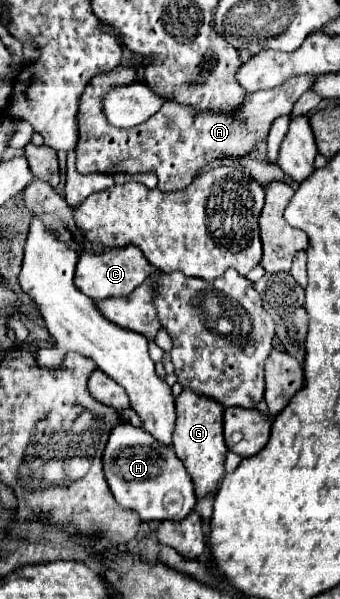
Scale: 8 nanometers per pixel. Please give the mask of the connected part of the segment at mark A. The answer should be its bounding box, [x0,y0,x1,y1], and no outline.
[76,66,314,192]

